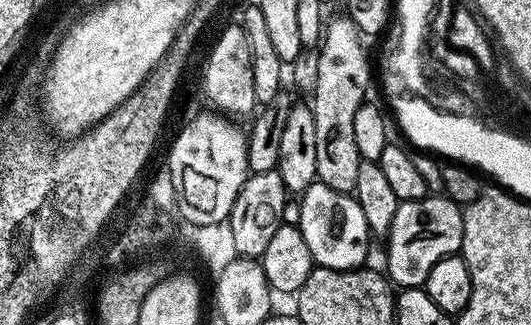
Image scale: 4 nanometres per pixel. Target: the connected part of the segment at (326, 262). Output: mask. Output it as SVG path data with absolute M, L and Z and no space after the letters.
M315 180L299 195L301 208L299 222L302 240L310 248L310 256L316 266L325 266L335 270L358 270L368 258L368 238L370 231L366 216L362 213L362 204L352 194L343 194L326 183Z

